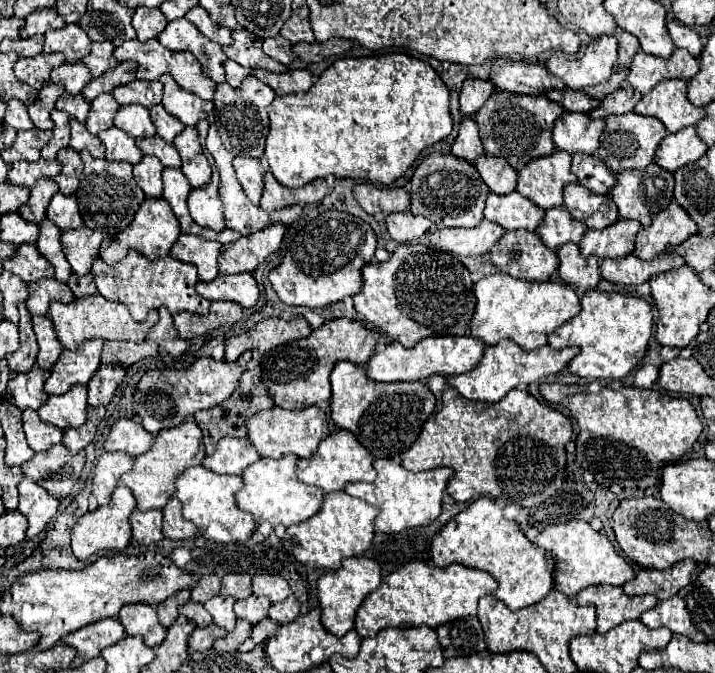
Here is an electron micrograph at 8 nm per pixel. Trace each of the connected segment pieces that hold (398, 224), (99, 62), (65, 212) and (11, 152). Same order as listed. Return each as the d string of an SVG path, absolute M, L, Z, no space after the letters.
M411 212L389 214L389 216L385 218L385 222L387 222L387 232L389 232L389 236L391 236L395 242L399 242L399 244L421 238L421 236L429 230L429 226L431 226L431 222L429 222L427 218L413 216Z
M93 42L91 44L91 52L81 62L89 68L93 78L101 76L105 70L109 70L109 68L119 64L115 60L115 56L113 56L113 48L115 46L111 42Z
M57 192L51 198L51 204L47 208L47 218L53 220L61 230L73 230L83 226L83 218L75 196L65 196L61 192Z
M39 128L21 130L21 132L17 132L13 146L9 146L7 150L1 152L1 158L7 164L13 164L17 160L35 162L41 158L41 148L49 142L49 138L51 138L51 130L39 130Z

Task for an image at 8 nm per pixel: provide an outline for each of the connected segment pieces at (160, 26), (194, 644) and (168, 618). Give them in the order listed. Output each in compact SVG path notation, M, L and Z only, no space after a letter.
M135 8L133 28L137 30L137 38L141 42L157 38L161 30L165 30L165 26L167 26L167 20L159 8Z
M209 624L207 628L195 628L195 630L191 632L187 644L189 644L191 650L205 652L205 650L209 650L209 648L213 646L213 642L215 642L217 638L223 638L225 634L227 634L227 630L221 630L219 626Z
M179 590L179 592L173 594L171 598L167 598L165 602L157 604L157 618L159 618L159 622L161 622L165 628L169 628L169 626L175 622L175 618L179 616L179 614L177 614L179 606L183 606L185 602L189 602L189 594L191 594L191 590Z

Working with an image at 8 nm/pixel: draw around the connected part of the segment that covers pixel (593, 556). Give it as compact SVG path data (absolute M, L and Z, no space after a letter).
M571 520L557 526L547 526L533 542L535 546L553 552L555 568L557 570L575 570L577 568L577 586L555 586L565 596L575 596L579 590L591 586L591 584L611 584L611 586L623 586L625 582L635 578L633 568L615 552L609 538L601 532L595 532L587 522Z

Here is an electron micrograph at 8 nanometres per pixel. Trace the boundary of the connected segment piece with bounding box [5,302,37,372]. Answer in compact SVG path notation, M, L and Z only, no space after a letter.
M21 302L19 314L21 314L21 320L19 320L19 350L5 356L11 372L29 370L35 364L35 356L37 356L37 340L35 340L33 328L31 328L31 314L29 314L25 302Z

